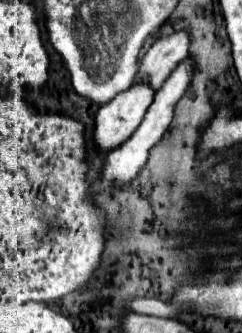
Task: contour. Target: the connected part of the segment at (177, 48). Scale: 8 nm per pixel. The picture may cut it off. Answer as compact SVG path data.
M174 32L170 36L158 38L140 60L140 68L134 82L144 82L154 92L160 90L168 76L174 72L174 68L188 56L188 46L190 36L186 32Z

